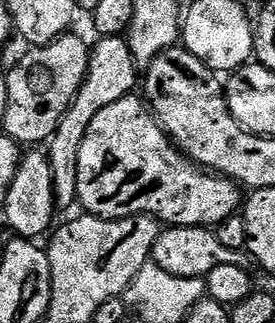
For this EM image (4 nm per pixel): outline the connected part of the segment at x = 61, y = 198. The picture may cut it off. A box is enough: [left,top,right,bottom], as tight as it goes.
[47,35,139,210]

